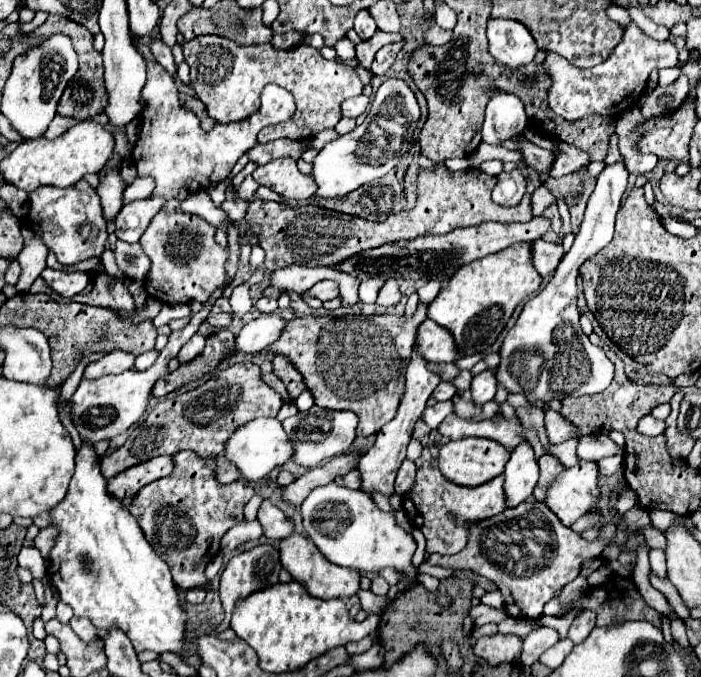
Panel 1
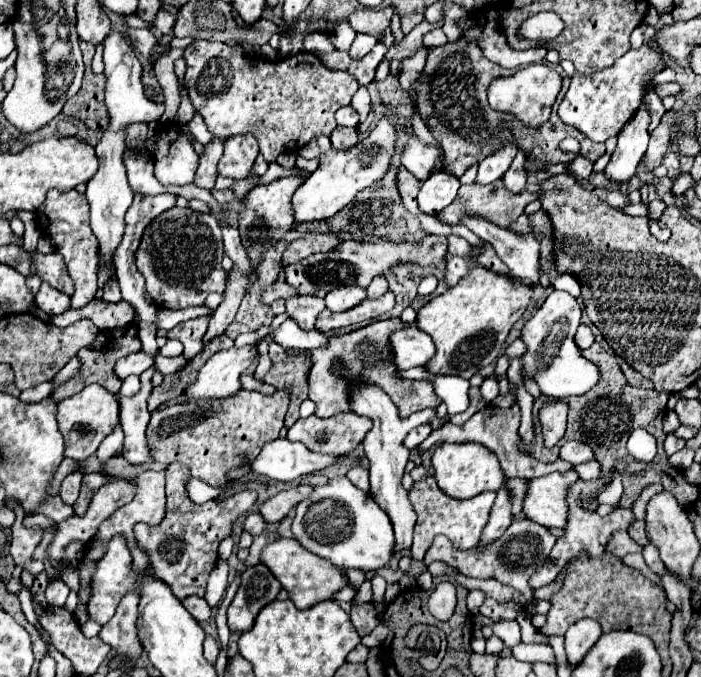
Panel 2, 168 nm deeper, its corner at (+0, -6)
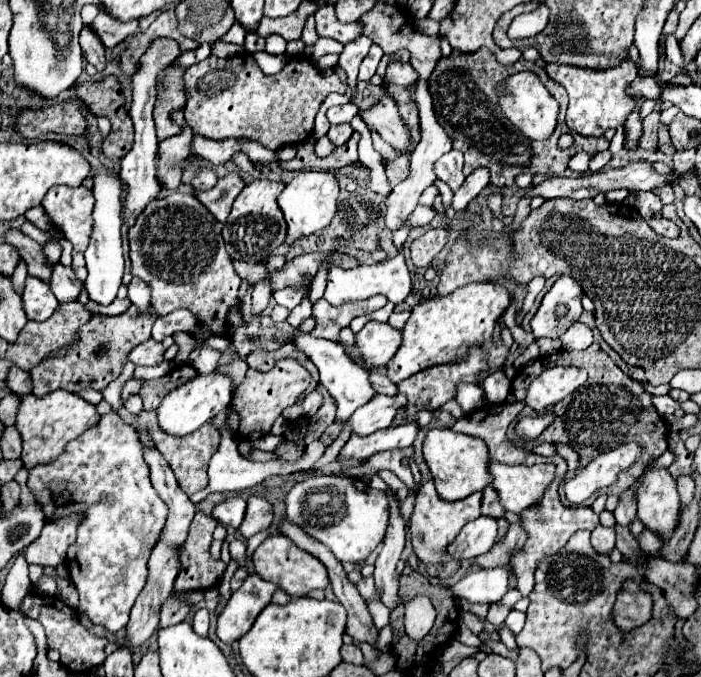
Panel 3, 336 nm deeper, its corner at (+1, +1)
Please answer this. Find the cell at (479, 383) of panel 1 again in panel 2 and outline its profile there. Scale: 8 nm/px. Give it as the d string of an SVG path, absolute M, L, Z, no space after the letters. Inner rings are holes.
M486 378L486 380L482 382L482 386L480 386L480 394L482 394L484 402L490 404L490 402L498 396L498 382L496 382L494 378Z

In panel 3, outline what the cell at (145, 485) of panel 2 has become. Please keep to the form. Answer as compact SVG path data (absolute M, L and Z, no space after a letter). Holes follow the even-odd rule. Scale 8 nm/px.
M113 411L103 415L95 427L87 429L87 433L79 435L75 441L69 441L67 449L63 449L63 453L55 461L47 465L35 465L29 471L27 487L31 489L35 501L43 507L47 523L69 515L81 517L77 539L69 547L65 559L69 579L81 599L79 611L87 613L91 617L91 623L103 625L109 633L125 629L131 607L147 581L147 557L151 555L151 549L159 539L159 533L167 519L167 505L151 485L149 465L143 459L141 443L135 429Z

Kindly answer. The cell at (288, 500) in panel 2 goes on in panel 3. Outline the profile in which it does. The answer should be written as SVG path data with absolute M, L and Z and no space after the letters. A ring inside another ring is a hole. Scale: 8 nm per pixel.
M249 497L247 499L247 513L243 523L239 525L239 533L249 539L255 533L267 529L273 523L273 509L271 503L267 503L263 497Z

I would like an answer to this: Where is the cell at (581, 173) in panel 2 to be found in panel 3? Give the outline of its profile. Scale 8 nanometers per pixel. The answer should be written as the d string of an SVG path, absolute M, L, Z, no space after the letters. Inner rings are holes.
M603 151L603 153L597 153L591 161L589 161L589 171L595 173L595 171L601 171L609 161L611 161L611 153L609 151Z

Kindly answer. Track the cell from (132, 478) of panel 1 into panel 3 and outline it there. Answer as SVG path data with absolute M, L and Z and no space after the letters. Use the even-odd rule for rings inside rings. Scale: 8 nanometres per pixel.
M77 515L47 523L43 533L25 549L27 563L37 563L43 567L57 567L65 561L69 545L75 541L77 533Z

